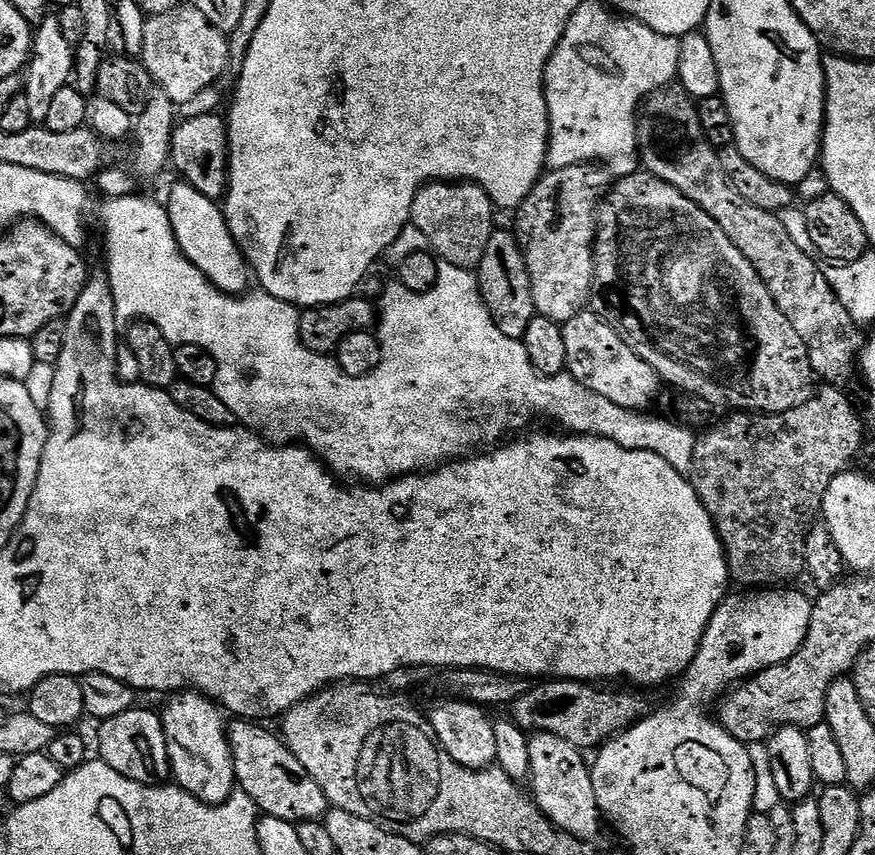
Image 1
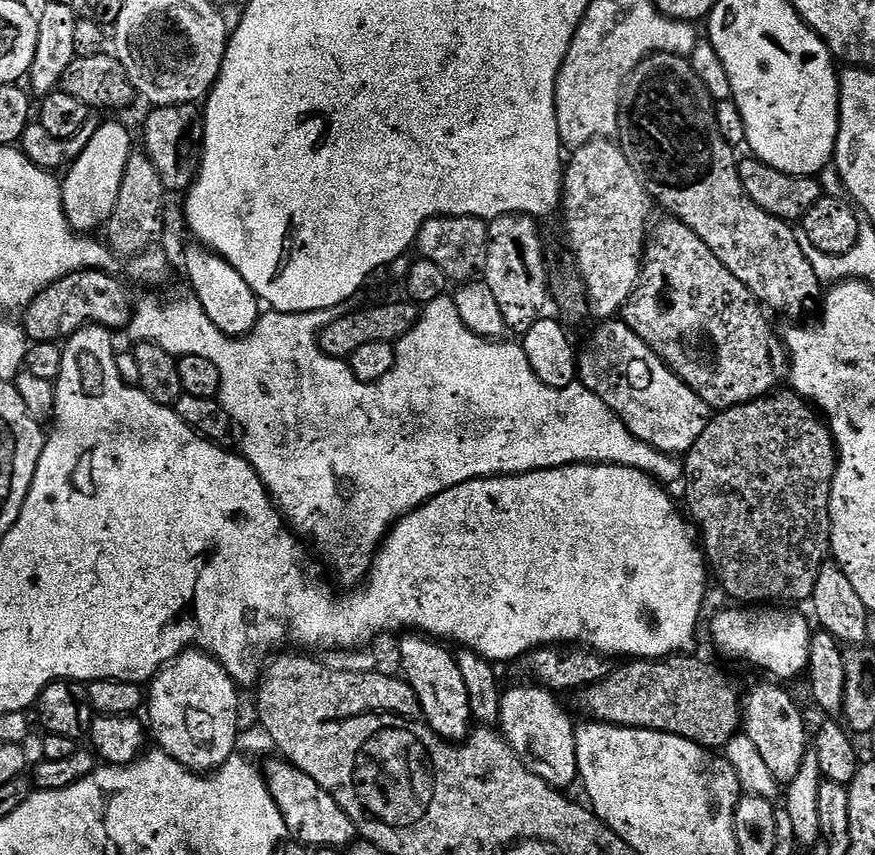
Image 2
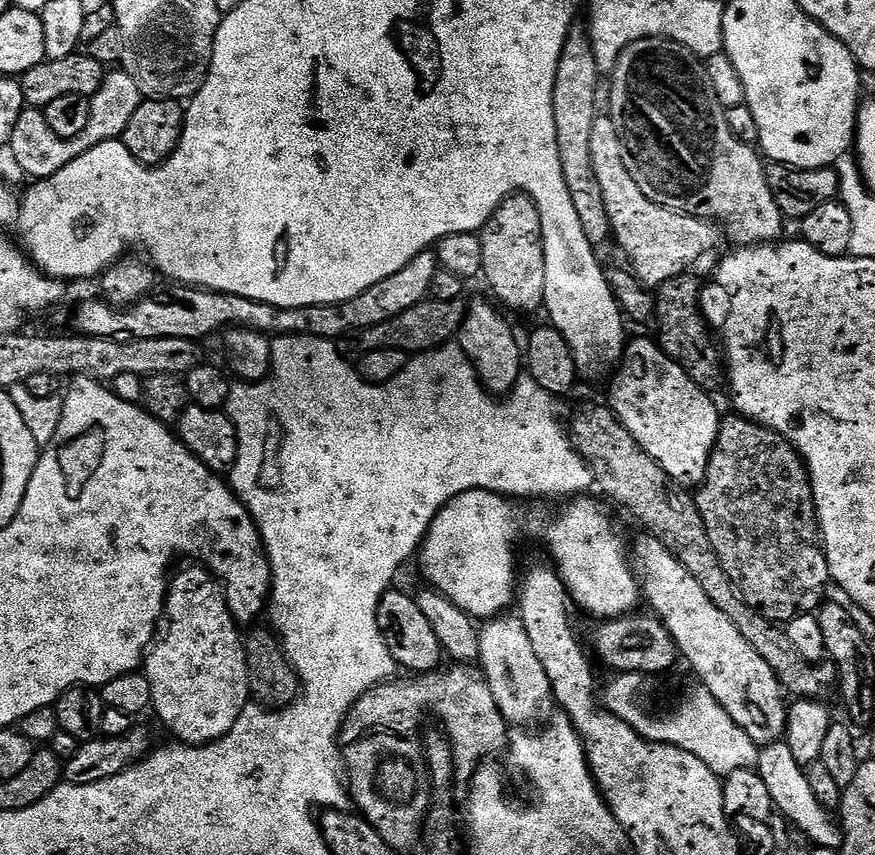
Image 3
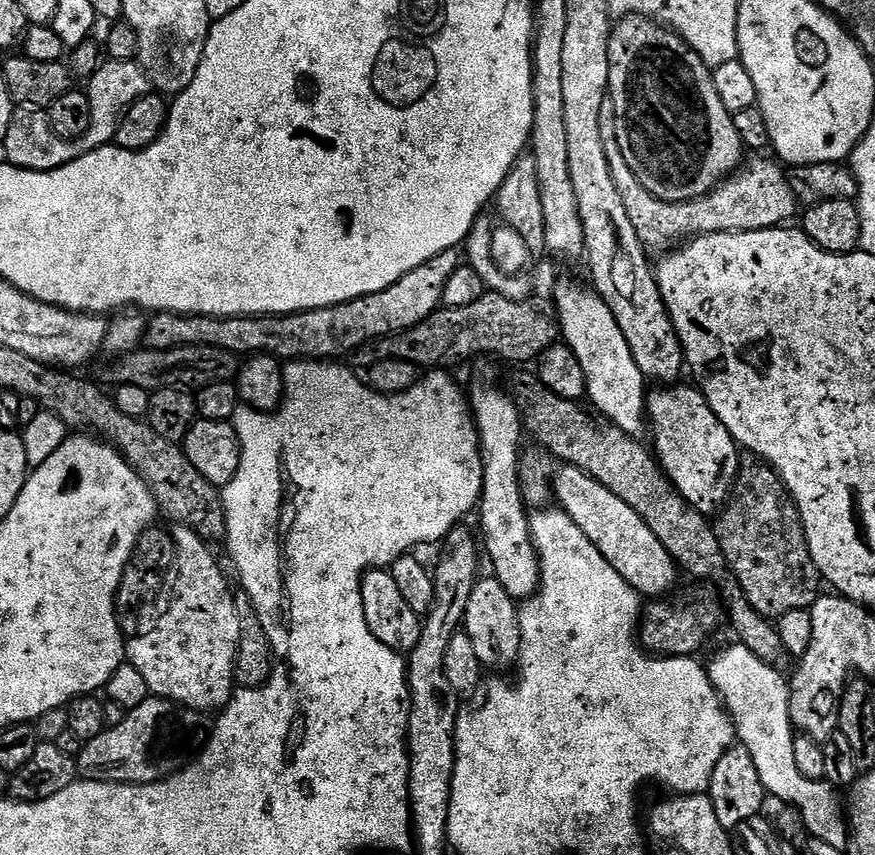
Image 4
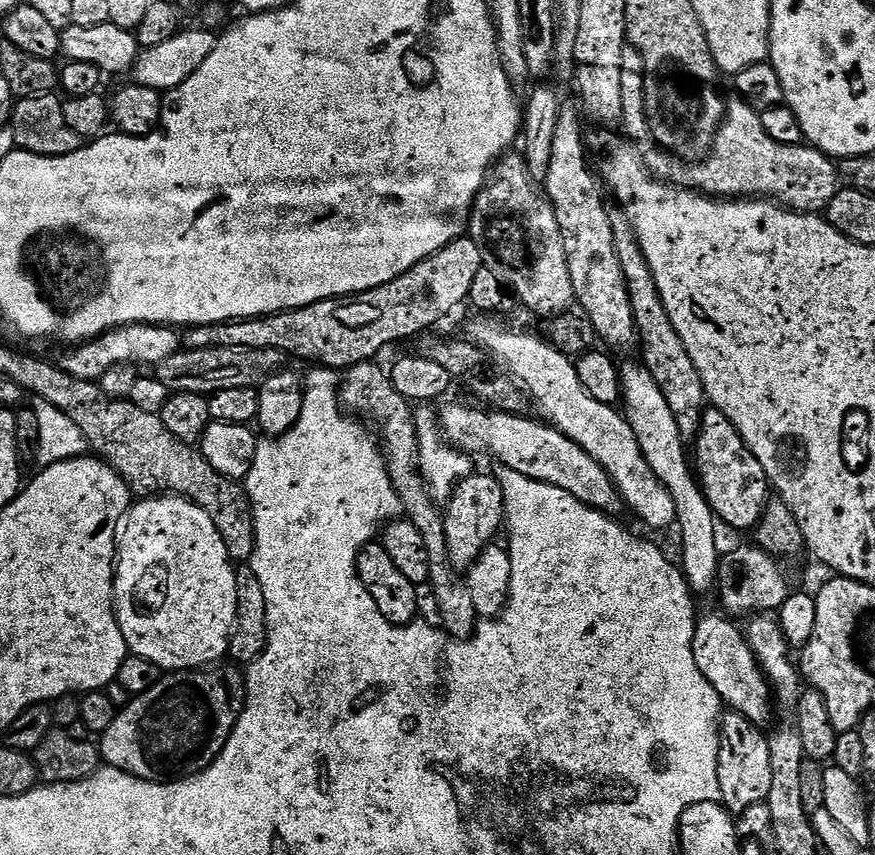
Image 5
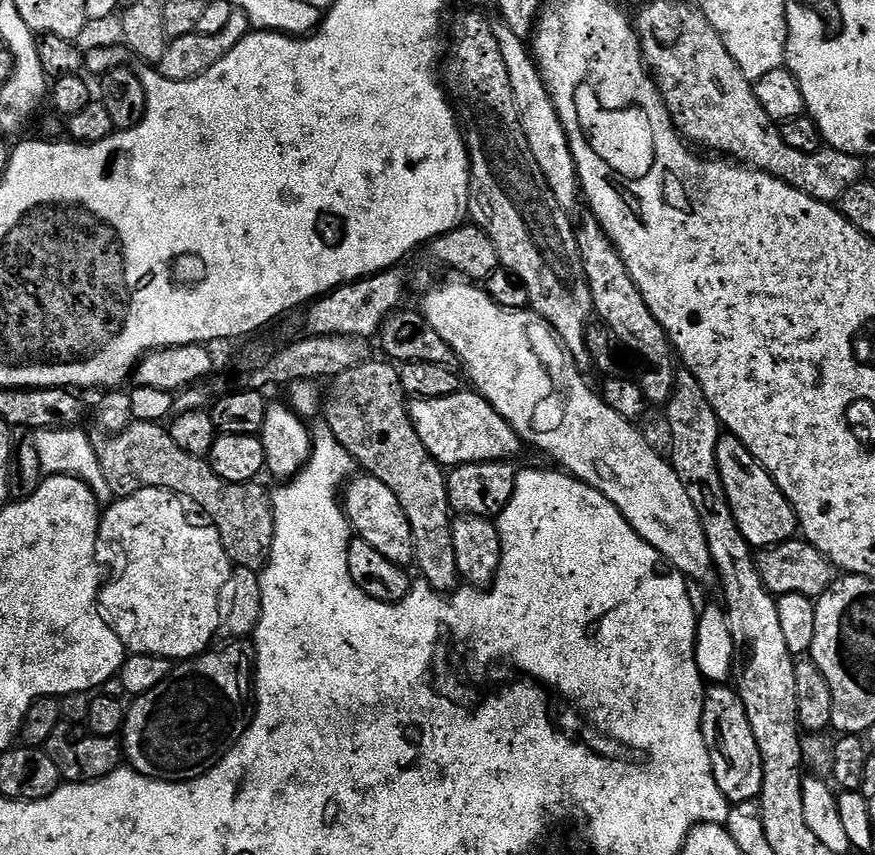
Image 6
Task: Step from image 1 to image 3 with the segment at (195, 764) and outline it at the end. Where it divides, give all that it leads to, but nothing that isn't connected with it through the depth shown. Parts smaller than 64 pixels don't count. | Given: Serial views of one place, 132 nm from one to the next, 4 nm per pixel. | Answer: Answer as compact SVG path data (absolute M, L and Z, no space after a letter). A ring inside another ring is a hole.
M195 566L196 568L188 568L185 572L175 573L174 579L171 581L168 589L168 598L166 601L166 620L169 620L168 629L151 645L150 651L147 653L146 659L142 664L143 675L148 677L150 682L150 694L152 695L151 711L156 712L156 716L173 732L175 739L181 744L191 744L199 746L201 744L209 744L218 738L222 738L234 726L234 722L242 714L244 708L250 704L250 689L248 687L248 653L246 651L245 641L242 639L242 632L238 629L238 622L232 617L232 612L228 608L228 597L220 583L207 568L203 566Z

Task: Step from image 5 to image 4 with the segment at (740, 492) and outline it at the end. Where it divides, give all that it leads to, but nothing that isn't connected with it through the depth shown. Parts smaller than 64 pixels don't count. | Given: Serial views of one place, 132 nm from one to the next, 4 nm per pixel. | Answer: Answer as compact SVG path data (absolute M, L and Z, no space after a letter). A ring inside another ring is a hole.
M676 388L664 397L647 397L650 432L652 428L656 435L654 456L682 499L687 500L697 513L715 513L730 495L742 467L741 453L736 439L726 430L726 426L722 426L708 403L703 398L692 400L693 389L689 388Z

